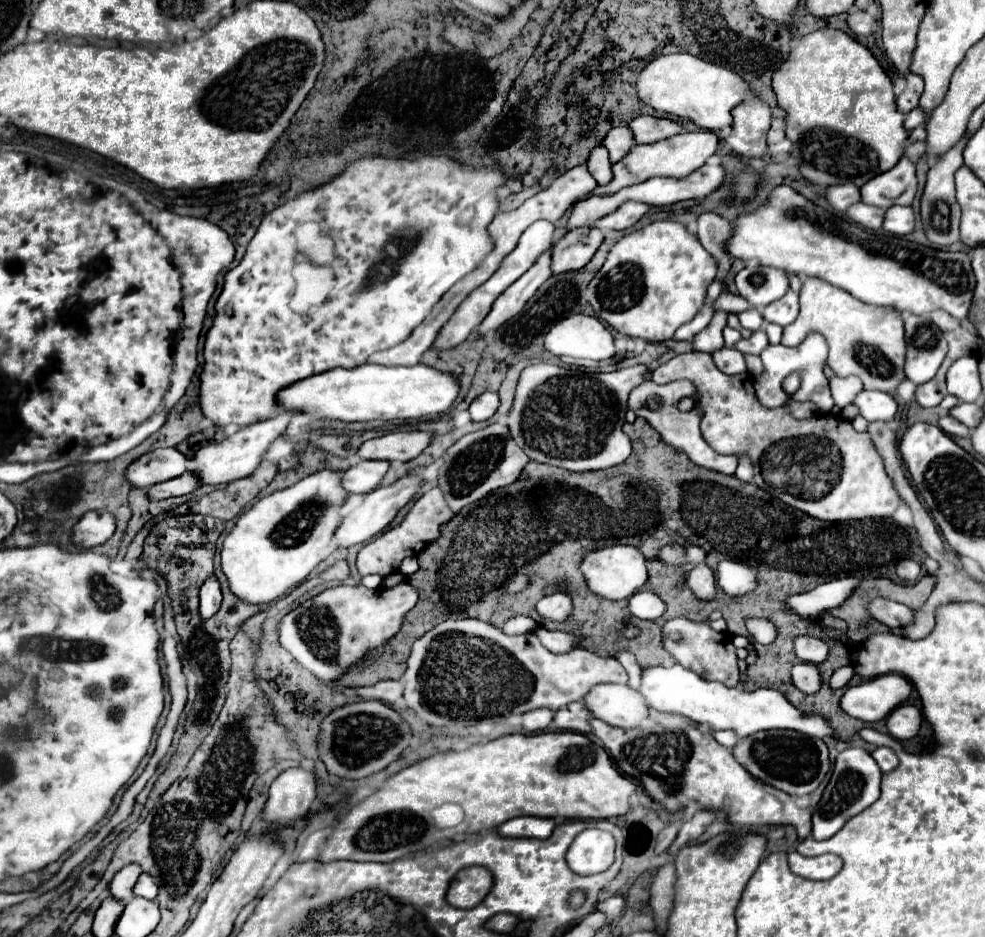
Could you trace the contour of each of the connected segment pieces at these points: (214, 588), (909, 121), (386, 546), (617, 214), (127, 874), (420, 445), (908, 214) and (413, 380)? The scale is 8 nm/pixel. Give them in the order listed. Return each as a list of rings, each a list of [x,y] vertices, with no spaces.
[[[215,576],[207,578],[207,582],[201,586],[201,618],[211,618],[221,606],[221,586]]]
[[[915,108],[915,110],[911,110],[911,112],[907,114],[907,118],[905,118],[905,128],[907,128],[907,130],[913,130],[915,126],[923,126],[925,120],[927,120],[927,114],[925,114],[923,110]]]
[[[433,488],[429,492],[425,492],[415,504],[413,508],[409,510],[409,514],[405,516],[405,520],[383,532],[381,536],[377,536],[375,540],[371,540],[369,544],[365,544],[359,554],[357,554],[357,560],[355,560],[355,566],[359,570],[361,576],[367,576],[367,574],[379,574],[379,576],[387,576],[391,572],[397,572],[401,562],[407,558],[407,556],[417,556],[425,546],[429,546],[431,542],[435,542],[439,538],[439,526],[443,522],[447,522],[451,518],[451,512],[445,504],[445,498],[443,498],[443,492],[439,488]]]
[[[625,202],[613,214],[595,222],[595,228],[599,228],[599,230],[627,230],[627,228],[635,226],[647,212],[649,212],[649,206],[643,202]]]
[[[127,864],[123,870],[119,870],[113,878],[113,882],[109,884],[109,894],[113,898],[119,898],[121,902],[129,902],[129,898],[133,896],[133,886],[137,882],[141,874],[141,868],[137,864]]]
[[[393,432],[363,442],[357,454],[363,460],[409,462],[429,446],[431,438],[429,432]]]
[[[891,206],[885,212],[885,220],[883,220],[883,230],[891,232],[895,236],[905,236],[911,234],[915,228],[915,214],[913,208],[905,208],[905,206]]]
[[[363,364],[355,370],[333,368],[323,374],[315,374],[307,380],[295,382],[279,394],[279,402],[285,410],[299,410],[303,414],[319,414],[329,420],[363,422],[363,420],[417,420],[447,412],[457,394],[461,382],[449,372],[441,372],[427,364],[415,366],[379,366]]]

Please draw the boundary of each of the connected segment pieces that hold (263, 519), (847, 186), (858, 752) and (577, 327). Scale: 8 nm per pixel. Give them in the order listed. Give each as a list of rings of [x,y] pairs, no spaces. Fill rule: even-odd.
[[[319,470],[285,490],[257,500],[237,518],[221,550],[221,568],[235,596],[251,604],[269,604],[313,572],[323,560],[323,552],[333,544],[333,526],[341,524],[339,510],[347,498],[341,480],[341,470]]]
[[[845,182],[839,186],[827,186],[825,198],[837,214],[843,214],[851,204],[859,202],[859,188],[853,182]]]
[[[847,748],[837,756],[833,776],[813,812],[813,832],[815,840],[827,840],[835,832],[843,828],[843,824],[853,818],[855,814],[869,808],[879,798],[879,784],[881,784],[881,768],[877,766],[875,758],[865,748]]]
[[[575,314],[557,322],[545,334],[545,348],[555,356],[607,360],[615,356],[613,336],[607,326],[587,314]]]

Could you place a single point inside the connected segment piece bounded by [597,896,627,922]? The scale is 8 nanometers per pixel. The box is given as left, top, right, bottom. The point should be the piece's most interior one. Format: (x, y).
(613, 906)

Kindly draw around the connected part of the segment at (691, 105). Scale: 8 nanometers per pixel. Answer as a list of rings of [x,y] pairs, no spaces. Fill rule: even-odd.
[[[669,54],[649,62],[637,80],[639,98],[657,112],[689,118],[703,130],[717,132],[731,126],[731,110],[749,96],[749,84],[729,68],[691,54]]]

